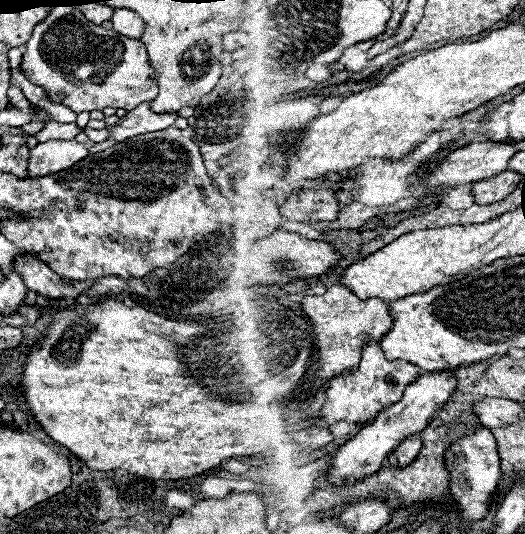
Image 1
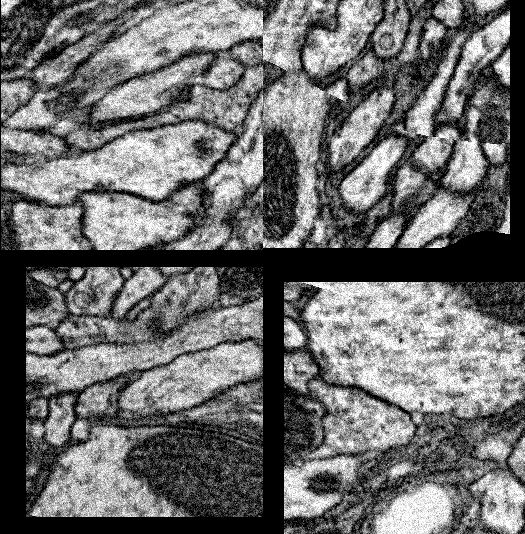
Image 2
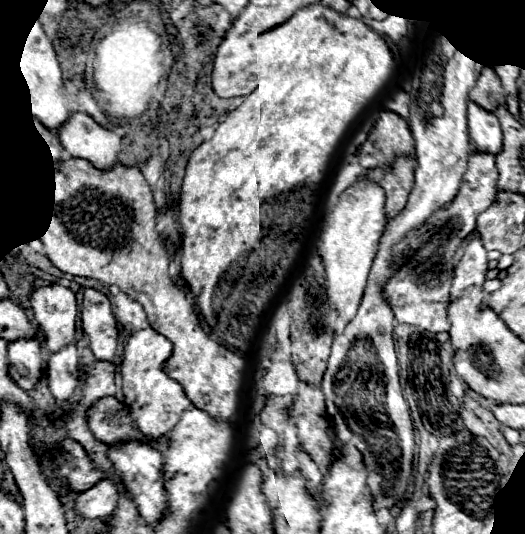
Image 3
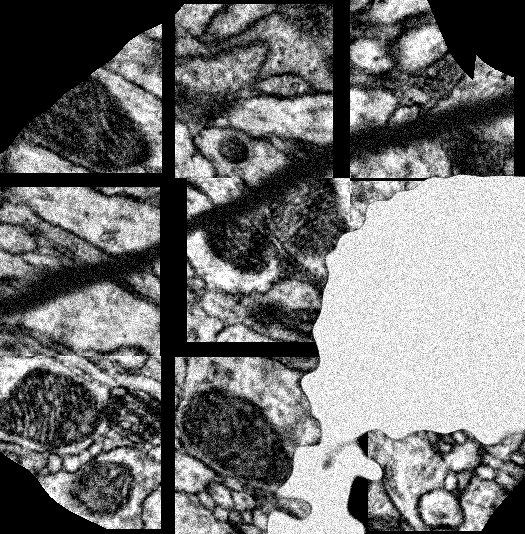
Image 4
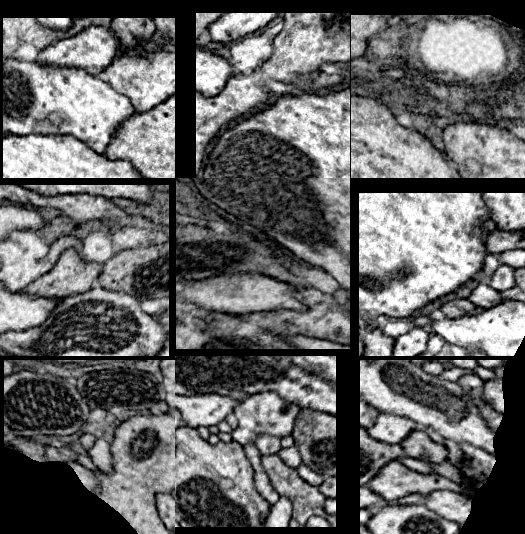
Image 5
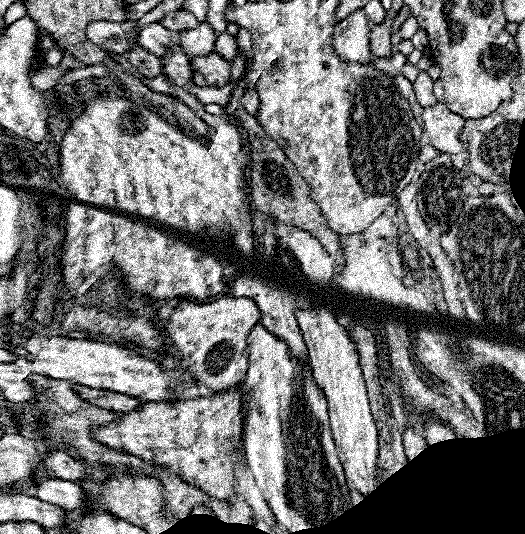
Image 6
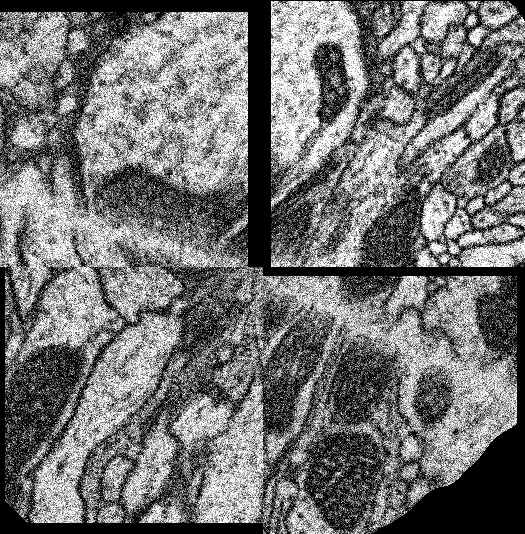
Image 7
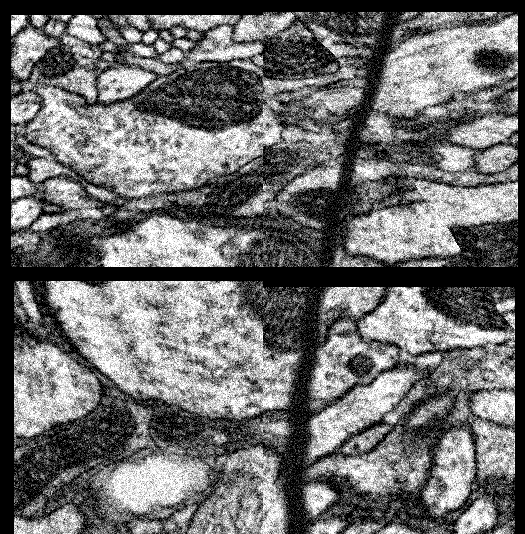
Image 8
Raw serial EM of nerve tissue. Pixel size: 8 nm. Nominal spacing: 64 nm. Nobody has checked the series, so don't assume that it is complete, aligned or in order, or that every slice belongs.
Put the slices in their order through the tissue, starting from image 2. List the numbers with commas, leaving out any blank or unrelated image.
2, 3, 5, 7, 1, 8, 4, 6

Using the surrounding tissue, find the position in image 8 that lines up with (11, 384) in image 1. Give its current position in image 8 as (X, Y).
(23, 288)

